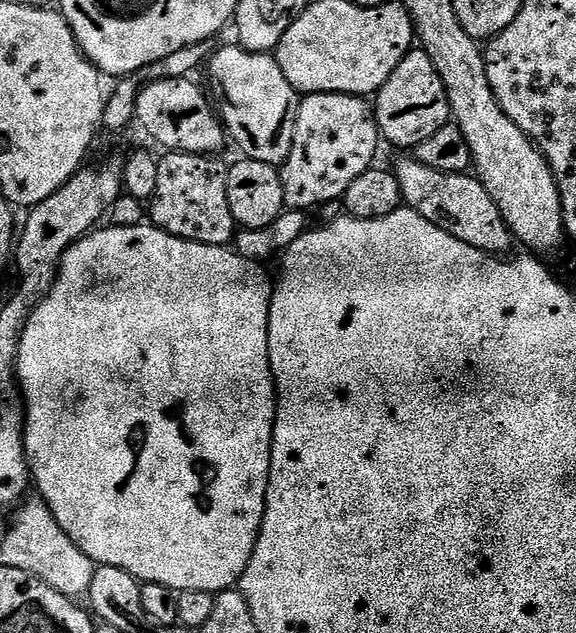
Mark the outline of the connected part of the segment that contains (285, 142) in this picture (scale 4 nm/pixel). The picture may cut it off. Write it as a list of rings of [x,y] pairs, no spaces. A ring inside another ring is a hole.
[[[217,47],[206,64],[206,71],[212,75],[224,99],[222,123],[231,143],[233,140],[247,159],[279,166],[292,149],[301,97],[296,88],[286,82],[286,74],[282,74],[282,66],[278,66],[275,55],[233,47]]]

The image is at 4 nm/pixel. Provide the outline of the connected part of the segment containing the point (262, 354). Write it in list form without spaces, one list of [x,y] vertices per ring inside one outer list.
[[[143,223],[143,224],[139,224],[139,225],[138,225],[138,226],[130,226],[130,227],[129,227],[129,228],[117,228],[117,227],[115,227],[115,226],[107,226],[107,227],[108,227],[108,228],[104,228],[104,227],[105,227],[105,226],[100,226],[100,227],[97,227],[97,228],[96,228],[96,229],[95,229],[95,230],[93,230],[93,231],[91,231],[91,232],[89,232],[89,233],[88,233],[88,235],[87,235],[87,236],[83,236],[83,237],[82,237],[82,239],[81,239],[81,240],[76,240],[76,241],[74,241],[74,242],[73,242],[73,244],[72,244],[72,245],[70,245],[70,246],[69,246],[69,248],[67,248],[67,250],[66,250],[66,251],[64,251],[64,257],[62,257],[62,258],[61,258],[61,259],[60,259],[60,269],[59,269],[59,270],[57,270],[57,271],[56,271],[56,283],[55,283],[55,284],[53,284],[53,285],[52,285],[52,291],[51,291],[51,292],[49,292],[49,294],[48,294],[48,299],[47,299],[47,300],[45,300],[45,301],[44,301],[44,303],[43,303],[43,304],[41,304],[41,305],[40,305],[40,307],[39,307],[39,308],[37,308],[37,309],[36,309],[36,311],[35,311],[35,312],[33,312],[33,313],[32,313],[32,316],[31,316],[31,317],[30,317],[30,319],[29,319],[29,320],[28,320],[28,325],[27,325],[27,326],[25,326],[25,328],[24,328],[24,333],[23,333],[23,334],[22,334],[22,338],[21,338],[21,339],[20,339],[20,349],[19,349],[19,350],[18,350],[18,354],[17,354],[17,355],[16,355],[16,374],[15,374],[15,379],[16,379],[16,380],[17,380],[17,381],[18,381],[18,388],[21,388],[21,390],[22,390],[22,391],[24,391],[24,400],[25,400],[25,402],[26,402],[26,403],[28,403],[28,412],[27,412],[27,408],[26,408],[26,420],[27,420],[27,423],[25,423],[25,426],[24,426],[24,455],[25,455],[25,456],[27,456],[27,458],[28,458],[28,471],[29,471],[29,473],[30,473],[30,480],[31,480],[31,483],[32,483],[32,484],[33,484],[33,485],[34,485],[34,488],[37,488],[37,490],[38,490],[38,491],[40,491],[40,492],[37,492],[37,493],[38,493],[38,496],[39,496],[39,499],[42,499],[42,500],[44,500],[44,501],[45,501],[45,502],[46,502],[46,506],[50,506],[50,510],[51,510],[51,511],[52,511],[52,513],[53,513],[53,514],[54,514],[54,518],[58,518],[58,526],[62,526],[62,530],[66,530],[66,534],[67,534],[67,535],[68,535],[68,537],[70,537],[70,539],[72,539],[72,541],[73,541],[73,542],[75,542],[75,543],[76,543],[76,545],[77,545],[77,546],[78,546],[78,547],[80,547],[80,548],[81,548],[81,550],[83,550],[83,552],[85,552],[85,553],[86,553],[86,555],[88,555],[88,556],[89,556],[89,557],[90,557],[90,558],[91,558],[91,559],[92,559],[92,562],[93,562],[93,564],[95,564],[95,565],[97,565],[97,566],[99,566],[99,565],[102,565],[102,564],[105,564],[105,565],[106,565],[106,566],[118,566],[118,567],[119,567],[119,568],[121,568],[121,569],[122,569],[122,570],[126,570],[126,571],[127,571],[127,572],[129,572],[129,573],[130,573],[130,575],[131,575],[131,576],[135,576],[135,577],[136,577],[136,579],[137,579],[137,580],[139,580],[139,581],[141,581],[141,582],[147,582],[147,583],[149,583],[149,584],[161,584],[161,585],[162,585],[162,586],[170,586],[170,587],[171,587],[171,588],[173,588],[173,589],[174,589],[174,590],[175,590],[175,592],[179,592],[179,593],[182,593],[182,592],[185,592],[185,591],[186,591],[186,590],[206,590],[206,591],[207,591],[207,592],[211,592],[211,593],[213,593],[213,594],[219,594],[219,593],[222,593],[222,592],[226,592],[226,591],[229,591],[229,590],[232,590],[232,589],[235,589],[235,588],[236,588],[236,587],[237,587],[237,585],[239,585],[239,583],[240,583],[240,579],[241,579],[241,578],[242,578],[242,574],[243,574],[243,573],[244,573],[244,571],[245,571],[245,570],[246,570],[246,566],[247,566],[247,565],[248,565],[248,563],[249,563],[249,562],[250,562],[250,558],[251,558],[251,557],[252,557],[252,555],[253,555],[253,554],[254,554],[254,546],[255,546],[255,545],[256,545],[256,539],[258,539],[258,537],[259,537],[259,536],[260,536],[260,527],[261,527],[261,526],[262,526],[262,522],[263,522],[263,521],[264,521],[264,507],[265,507],[265,506],[266,506],[266,490],[267,490],[267,489],[268,489],[268,479],[269,479],[269,478],[270,478],[270,466],[271,466],[271,465],[272,465],[272,439],[273,439],[273,438],[274,438],[274,426],[275,426],[275,425],[276,425],[276,384],[275,384],[275,382],[273,382],[273,380],[272,380],[272,367],[271,367],[271,366],[270,366],[270,354],[269,354],[269,353],[268,353],[268,327],[269,327],[269,326],[270,326],[270,306],[271,306],[271,305],[272,305],[272,293],[273,293],[273,291],[274,291],[274,280],[273,280],[273,277],[272,277],[272,280],[271,280],[271,278],[270,278],[270,277],[268,277],[268,272],[267,272],[267,270],[266,270],[266,269],[264,269],[264,268],[266,268],[266,267],[265,267],[265,265],[264,265],[264,264],[263,264],[263,263],[256,263],[256,262],[254,262],[254,261],[250,261],[250,260],[247,260],[247,259],[246,259],[246,258],[244,258],[244,257],[242,257],[242,256],[240,256],[240,255],[239,255],[239,253],[237,253],[237,252],[236,252],[236,251],[235,251],[235,250],[233,250],[233,249],[232,249],[232,248],[231,248],[231,247],[228,247],[228,246],[206,246],[206,245],[205,245],[205,244],[203,244],[203,243],[202,243],[202,242],[194,242],[194,241],[193,241],[193,240],[183,240],[183,239],[182,239],[182,238],[178,238],[178,237],[177,237],[177,236],[171,236],[171,235],[170,235],[170,233],[169,233],[169,232],[163,232],[163,230],[161,230],[161,228],[158,228],[158,227],[155,227],[155,226],[149,226],[149,225],[148,225],[148,224],[147,224],[147,223]]]

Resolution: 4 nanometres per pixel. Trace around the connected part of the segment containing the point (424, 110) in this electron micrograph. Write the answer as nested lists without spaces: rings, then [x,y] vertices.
[[[413,50],[398,62],[394,74],[386,78],[380,91],[374,96],[374,115],[376,127],[380,129],[381,137],[388,140],[396,148],[416,149],[419,144],[426,142],[442,126],[452,120],[450,102],[446,94],[446,86],[442,86],[442,78],[430,62],[430,58],[422,50]]]

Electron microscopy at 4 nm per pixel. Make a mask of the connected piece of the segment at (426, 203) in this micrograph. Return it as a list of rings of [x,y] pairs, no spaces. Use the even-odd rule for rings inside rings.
[[[414,158],[400,160],[394,173],[401,187],[401,198],[410,210],[422,214],[426,222],[439,224],[454,238],[466,242],[483,252],[508,254],[514,245],[512,231],[506,226],[494,198],[475,175],[468,172],[443,172],[434,170]]]

